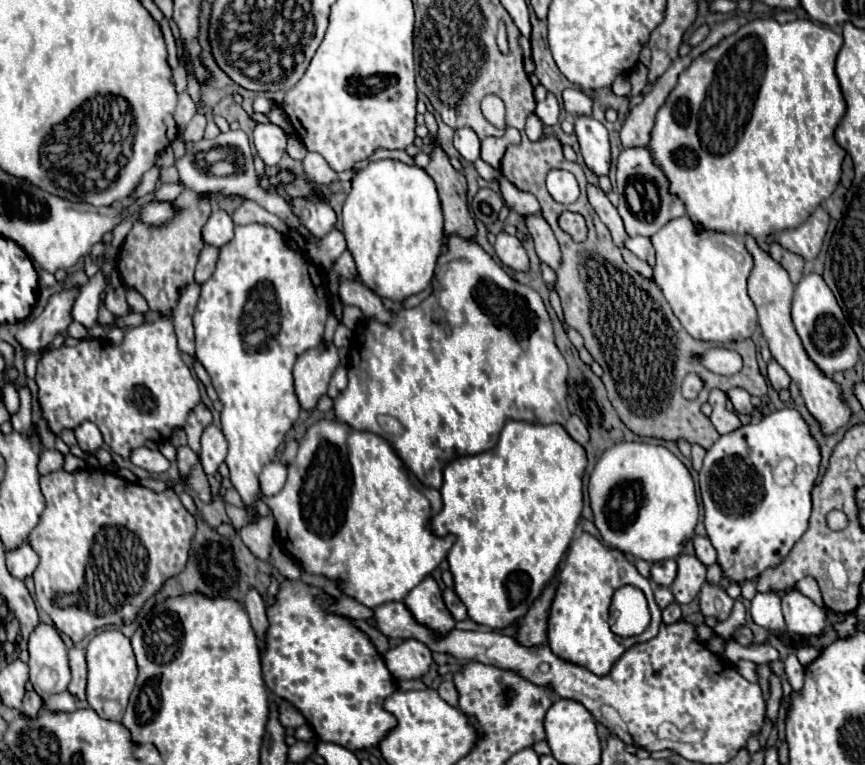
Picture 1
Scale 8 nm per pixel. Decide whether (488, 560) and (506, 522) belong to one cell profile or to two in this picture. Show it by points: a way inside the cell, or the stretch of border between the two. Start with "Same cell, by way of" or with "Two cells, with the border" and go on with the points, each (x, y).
Same cell, by way of (486, 555)

